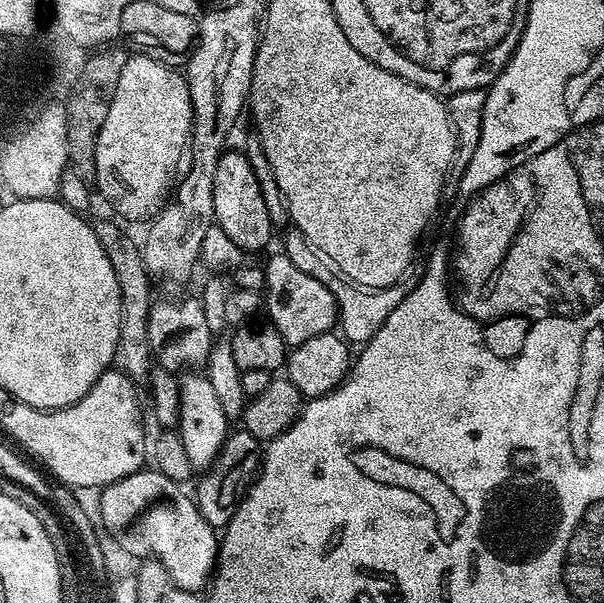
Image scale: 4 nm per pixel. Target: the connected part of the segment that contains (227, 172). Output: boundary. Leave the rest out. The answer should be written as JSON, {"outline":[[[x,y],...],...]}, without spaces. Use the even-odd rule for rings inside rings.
{"outline":[[[225,151],[214,170],[214,222],[226,230],[234,246],[243,248],[248,254],[266,247],[272,240],[274,226],[270,214],[266,214],[266,202],[262,190],[258,190],[258,178],[254,178],[254,170],[243,151]]]}

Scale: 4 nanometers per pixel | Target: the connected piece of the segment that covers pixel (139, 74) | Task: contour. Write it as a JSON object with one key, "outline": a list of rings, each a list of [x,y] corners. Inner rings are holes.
{"outline":[[[139,54],[129,55],[128,61],[118,76],[117,89],[106,113],[106,120],[96,138],[94,166],[95,187],[100,187],[108,204],[120,216],[128,220],[151,221],[168,203],[177,179],[176,167],[186,156],[192,131],[192,99],[188,97],[188,86],[183,75],[175,67],[146,58]]]}

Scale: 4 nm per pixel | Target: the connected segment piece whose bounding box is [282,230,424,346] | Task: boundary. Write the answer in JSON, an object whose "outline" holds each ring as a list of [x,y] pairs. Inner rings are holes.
{"outline":[[[295,230],[289,232],[289,236],[284,240],[283,255],[288,256],[290,262],[294,262],[294,266],[298,266],[298,270],[302,270],[302,274],[310,274],[310,278],[318,278],[318,282],[322,282],[322,286],[326,286],[326,290],[330,290],[330,294],[334,294],[338,313],[338,332],[348,341],[349,345],[363,346],[368,343],[370,338],[374,338],[374,334],[380,329],[382,322],[386,322],[386,318],[390,318],[393,310],[398,310],[398,306],[404,301],[406,294],[410,290],[414,290],[414,286],[418,286],[418,282],[424,277],[424,264],[414,262],[404,271],[404,279],[398,283],[385,288],[362,288],[341,276],[335,267],[313,248],[312,243],[303,234]]]}

